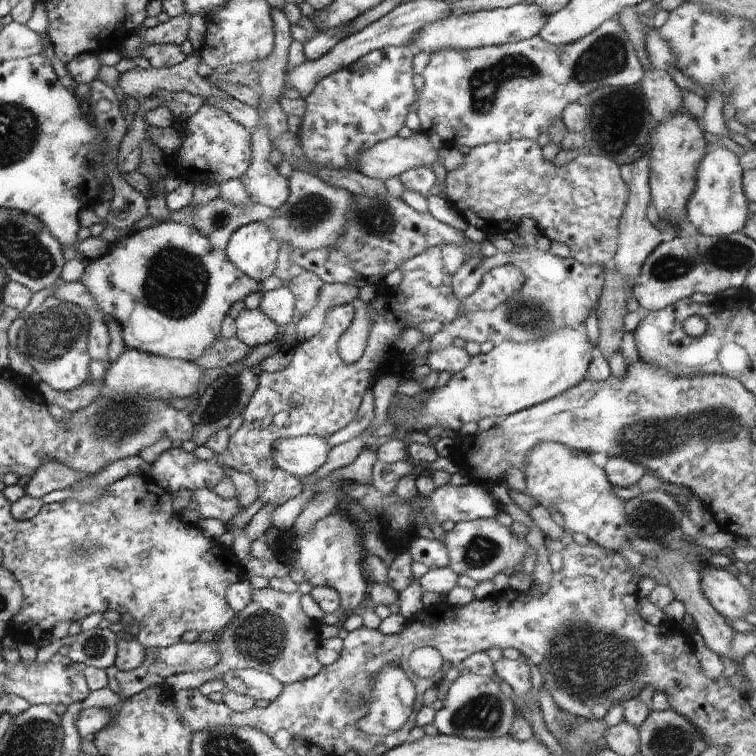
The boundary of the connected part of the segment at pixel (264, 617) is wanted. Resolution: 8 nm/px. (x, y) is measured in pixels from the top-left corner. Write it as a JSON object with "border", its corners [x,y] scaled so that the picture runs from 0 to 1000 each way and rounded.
{"border":[[[352,776],[333,779],[331,796],[317,808],[311,811],[307,823],[287,840],[284,856],[291,864],[291,873],[282,884],[288,892],[299,892],[306,886],[335,884],[360,893],[374,906],[401,901],[418,894],[427,882],[419,869],[423,851],[422,825],[410,819],[397,803],[397,782],[380,784]]]}

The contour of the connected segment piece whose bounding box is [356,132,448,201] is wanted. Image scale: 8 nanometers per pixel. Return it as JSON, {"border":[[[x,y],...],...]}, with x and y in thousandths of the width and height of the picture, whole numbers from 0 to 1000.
{"border":[[[560,175],[546,177],[538,183],[526,181],[526,179],[524,179],[509,187],[497,189],[492,196],[478,202],[471,214],[475,217],[472,225],[493,237],[509,239],[519,234],[526,234],[534,226],[548,221],[569,221],[577,231],[577,238],[582,241],[585,250],[582,259],[590,266],[593,262],[590,257],[587,257],[586,249],[589,247],[593,225],[590,225],[589,220],[583,216],[583,201],[585,196],[578,197]]]}

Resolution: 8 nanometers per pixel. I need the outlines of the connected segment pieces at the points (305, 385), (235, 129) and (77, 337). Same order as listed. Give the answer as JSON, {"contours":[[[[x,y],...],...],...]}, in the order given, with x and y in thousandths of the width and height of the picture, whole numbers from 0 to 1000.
{"contours":[[[[644,312],[636,321],[620,316],[614,323],[581,323],[533,347],[526,354],[532,358],[529,377],[524,382],[508,382],[487,401],[492,431],[479,474],[470,480],[458,481],[446,462],[450,444],[468,423],[468,406],[466,401],[458,401],[434,407],[426,437],[410,450],[394,452],[386,463],[384,481],[376,489],[361,493],[341,491],[340,515],[319,548],[321,560],[306,575],[295,601],[269,610],[241,593],[225,593],[198,615],[196,630],[224,652],[241,647],[280,649],[298,630],[296,619],[308,619],[336,631],[343,660],[349,668],[357,665],[365,671],[394,656],[401,647],[399,635],[368,619],[361,607],[368,582],[399,575],[421,575],[430,581],[463,561],[472,550],[478,529],[492,517],[495,507],[488,508],[488,500],[497,503],[513,493],[533,496],[540,479],[521,458],[521,450],[537,433],[550,433],[565,423],[595,427],[611,411],[651,410],[690,381],[694,362],[677,349],[643,358],[634,380],[614,398],[601,389],[597,373],[602,360],[624,337],[636,333],[642,319],[647,319]]],[[[271,135],[247,161],[249,180],[241,194],[226,204],[218,204],[220,231],[278,246],[304,237],[317,237],[324,231],[335,208],[333,172],[276,135]]],[[[63,392],[24,438],[22,464],[73,517],[93,519],[118,501],[120,471],[115,464],[118,429],[111,407]]]]}

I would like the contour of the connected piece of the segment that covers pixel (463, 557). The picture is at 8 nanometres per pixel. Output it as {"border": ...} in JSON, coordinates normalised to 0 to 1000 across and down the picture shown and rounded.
{"border":[[[653,685],[627,687],[623,689],[608,689],[597,704],[589,706],[589,721],[594,733],[594,750],[607,762],[620,762],[630,770],[652,766],[660,757],[680,758],[689,751],[693,735],[701,722],[694,714],[684,713],[673,697],[664,694]]]}

